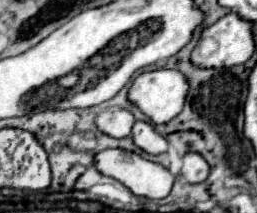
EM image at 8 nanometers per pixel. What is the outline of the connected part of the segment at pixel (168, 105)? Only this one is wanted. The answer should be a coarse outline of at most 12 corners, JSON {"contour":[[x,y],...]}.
{"contour":[[175,69],[141,73],[127,99],[153,123],[181,113],[189,93]]}

